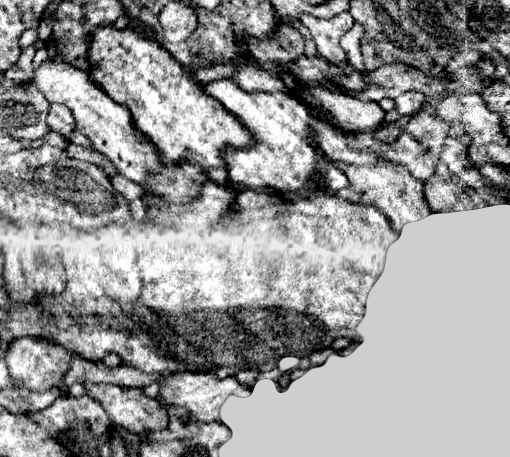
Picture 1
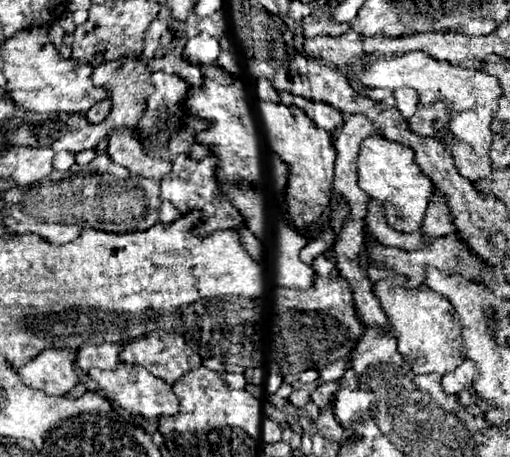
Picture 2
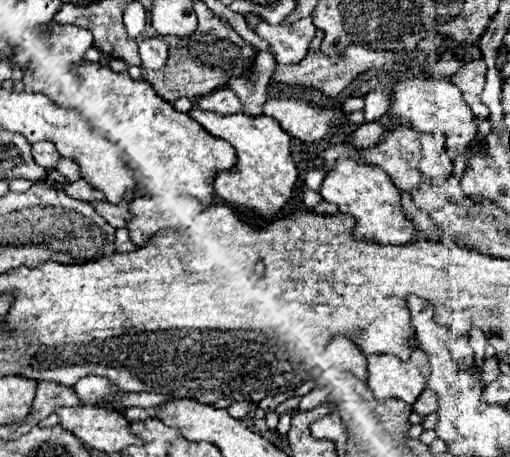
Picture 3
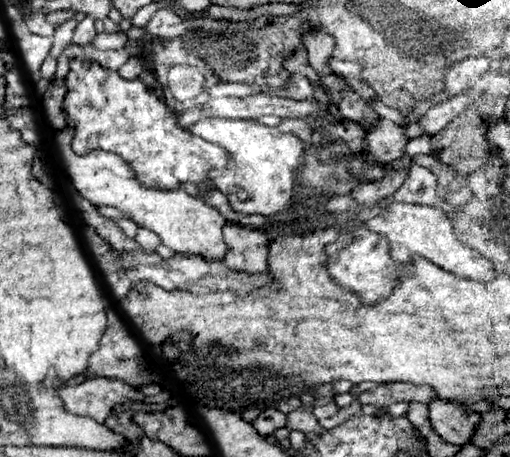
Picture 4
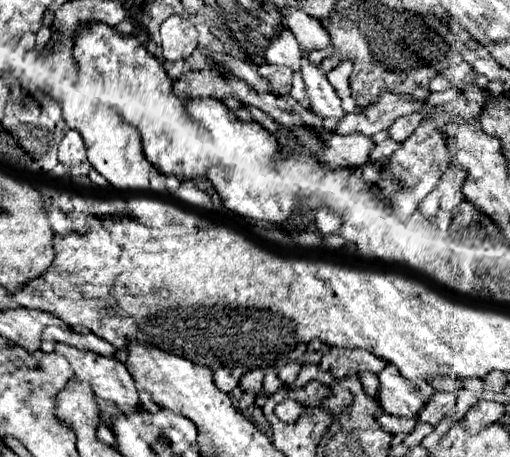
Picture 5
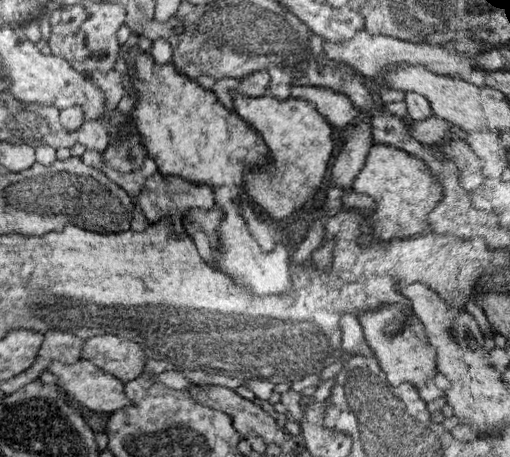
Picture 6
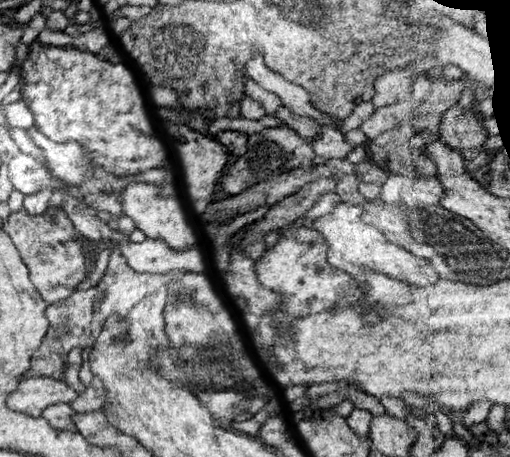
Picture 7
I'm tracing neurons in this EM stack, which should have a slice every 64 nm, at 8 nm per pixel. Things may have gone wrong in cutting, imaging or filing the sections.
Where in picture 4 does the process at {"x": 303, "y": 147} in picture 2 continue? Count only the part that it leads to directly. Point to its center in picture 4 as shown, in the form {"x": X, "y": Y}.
{"x": 261, "y": 180}

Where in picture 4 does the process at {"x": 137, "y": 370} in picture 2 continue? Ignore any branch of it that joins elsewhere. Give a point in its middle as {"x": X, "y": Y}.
{"x": 172, "y": 426}

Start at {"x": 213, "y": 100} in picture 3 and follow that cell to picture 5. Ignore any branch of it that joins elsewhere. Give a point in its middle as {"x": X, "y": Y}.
{"x": 247, "y": 115}

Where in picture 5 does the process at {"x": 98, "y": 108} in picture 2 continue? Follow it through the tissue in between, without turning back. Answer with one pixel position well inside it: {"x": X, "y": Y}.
{"x": 72, "y": 152}

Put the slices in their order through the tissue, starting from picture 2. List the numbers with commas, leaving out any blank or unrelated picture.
2, 6, 3, 1, 5, 4, 7

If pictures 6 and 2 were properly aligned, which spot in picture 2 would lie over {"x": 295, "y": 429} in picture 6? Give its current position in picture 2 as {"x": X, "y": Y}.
{"x": 308, "y": 420}

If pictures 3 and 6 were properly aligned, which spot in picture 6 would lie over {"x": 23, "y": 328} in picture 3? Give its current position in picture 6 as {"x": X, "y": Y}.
{"x": 50, "y": 283}

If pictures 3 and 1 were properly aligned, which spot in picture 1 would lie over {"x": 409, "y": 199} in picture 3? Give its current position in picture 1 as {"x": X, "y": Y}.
{"x": 427, "y": 195}

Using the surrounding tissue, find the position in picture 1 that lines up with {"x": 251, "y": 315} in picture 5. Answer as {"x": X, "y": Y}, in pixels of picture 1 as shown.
{"x": 266, "y": 319}

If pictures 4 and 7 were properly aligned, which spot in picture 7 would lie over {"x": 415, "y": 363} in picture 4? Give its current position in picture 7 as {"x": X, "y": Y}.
{"x": 355, "y": 368}

